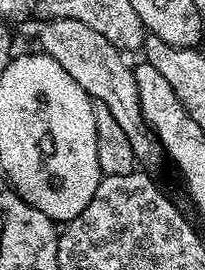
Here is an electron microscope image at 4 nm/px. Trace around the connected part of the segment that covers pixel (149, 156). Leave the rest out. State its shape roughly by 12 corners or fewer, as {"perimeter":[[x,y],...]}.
{"perimeter":[[80,19],[23,20],[91,99],[107,105],[137,164],[162,145],[127,54]]}

